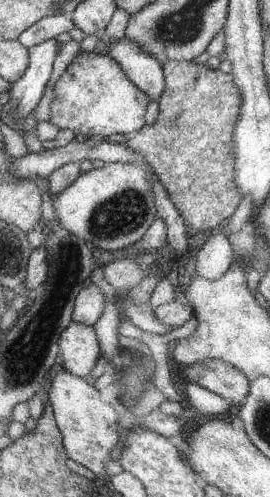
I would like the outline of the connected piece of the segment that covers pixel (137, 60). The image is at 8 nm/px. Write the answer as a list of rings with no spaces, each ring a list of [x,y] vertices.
[[[128,38],[116,40],[108,55],[112,56],[125,69],[129,79],[133,81],[150,100],[159,101],[162,90],[166,88],[164,80],[163,65],[154,60],[150,54],[142,52],[140,46]]]

